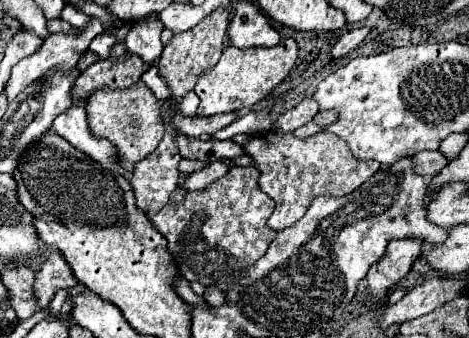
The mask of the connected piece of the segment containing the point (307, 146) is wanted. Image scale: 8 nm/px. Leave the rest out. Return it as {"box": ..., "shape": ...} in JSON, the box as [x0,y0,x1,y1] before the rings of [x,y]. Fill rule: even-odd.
{"box":[244,130,380,230],"shape":[[[270,130],[254,136],[244,150],[254,158],[256,168],[262,172],[260,188],[276,202],[276,210],[268,222],[274,230],[284,230],[296,224],[316,196],[346,196],[380,170],[380,162],[376,160],[356,160],[348,150],[348,144],[332,132],[318,132],[298,140],[292,134],[276,134]]]}

